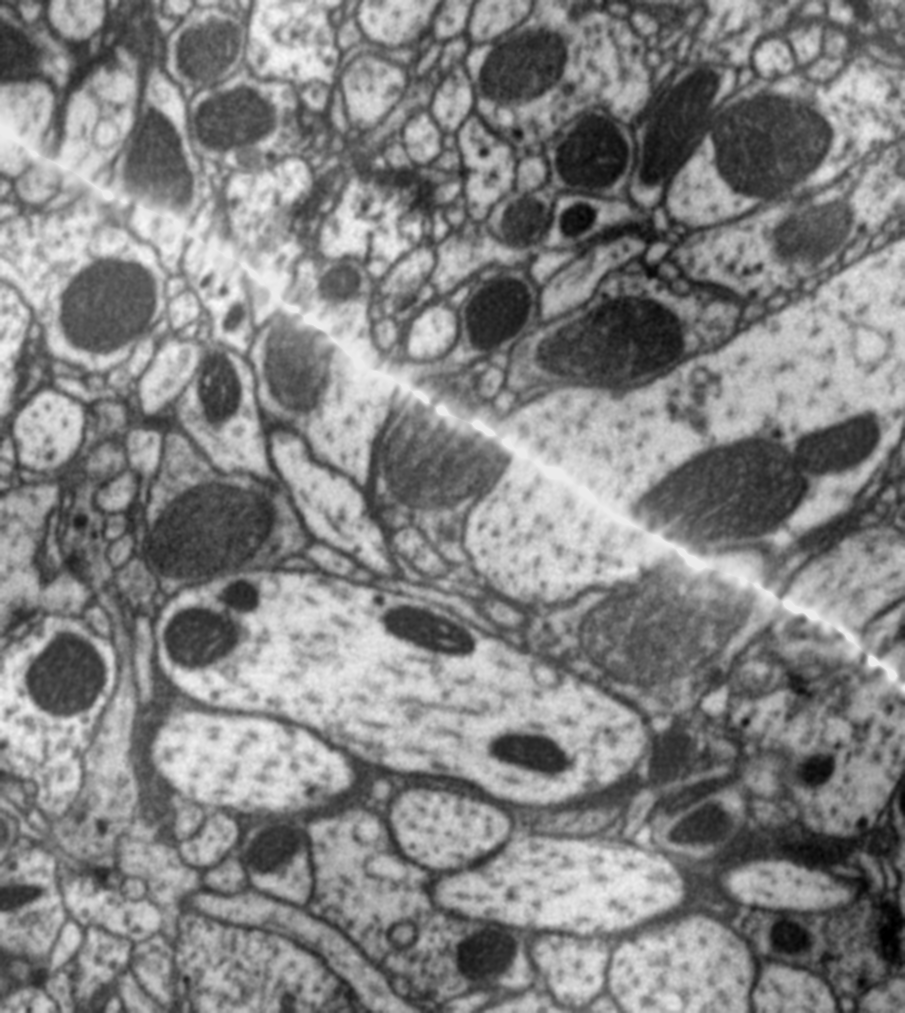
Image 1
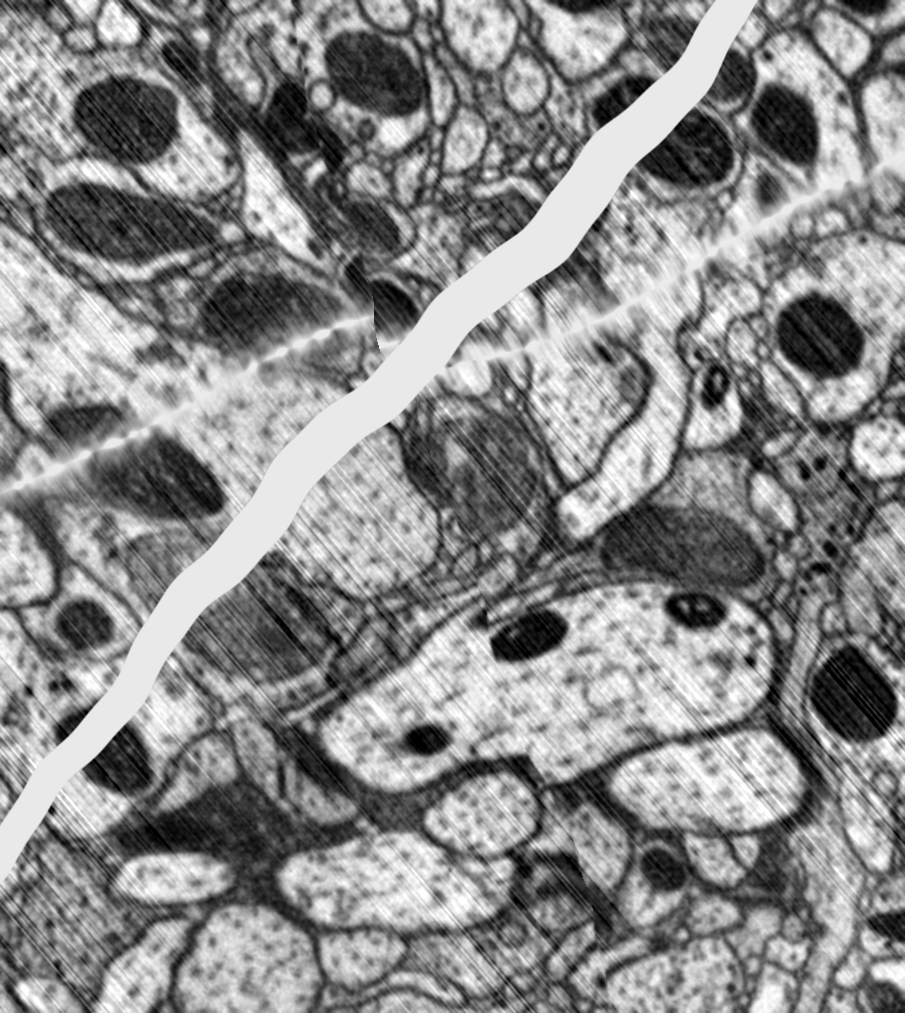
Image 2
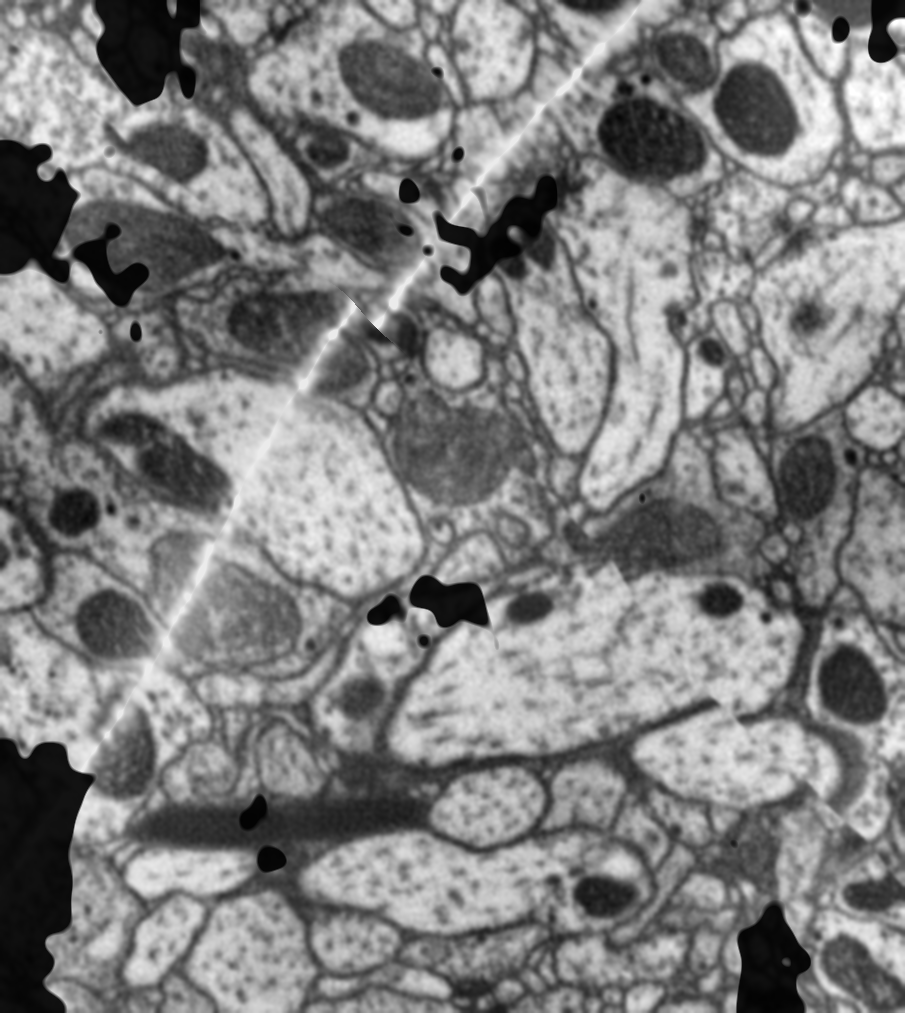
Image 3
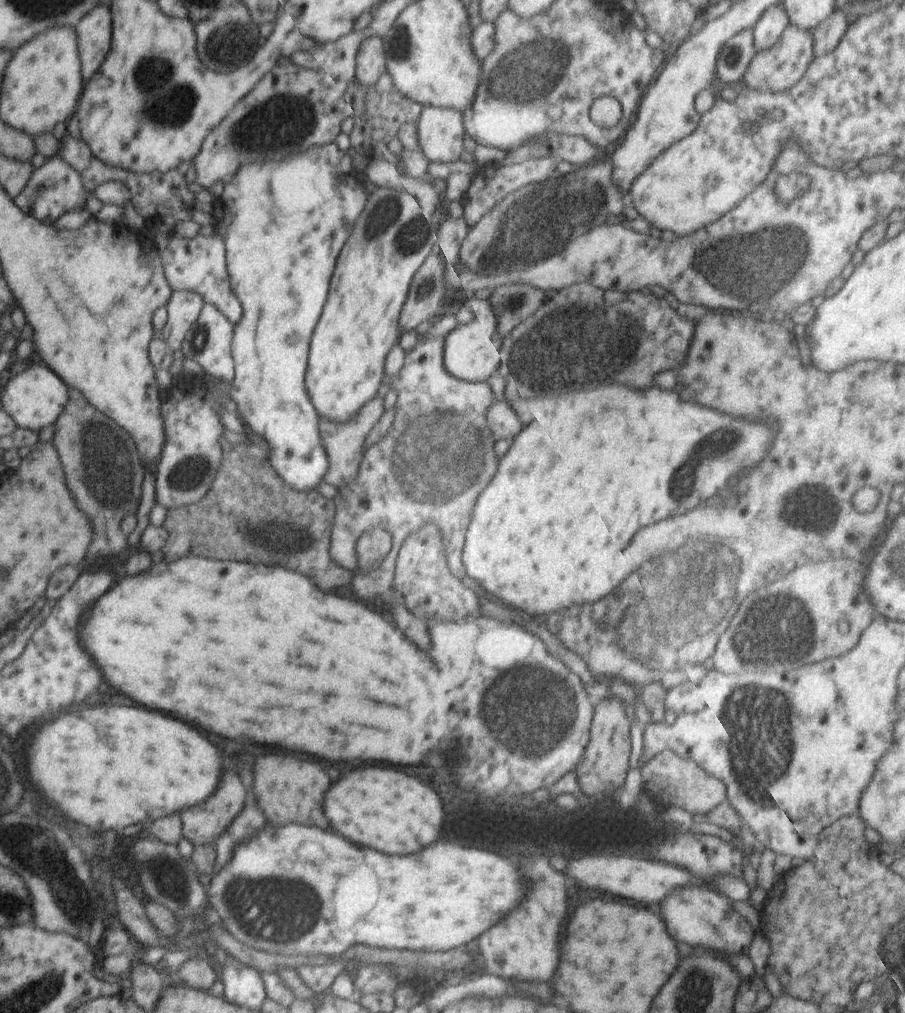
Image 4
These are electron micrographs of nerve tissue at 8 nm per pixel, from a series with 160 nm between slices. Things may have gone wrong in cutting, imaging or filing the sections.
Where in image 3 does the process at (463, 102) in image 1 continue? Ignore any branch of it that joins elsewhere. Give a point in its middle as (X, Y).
(435, 55)

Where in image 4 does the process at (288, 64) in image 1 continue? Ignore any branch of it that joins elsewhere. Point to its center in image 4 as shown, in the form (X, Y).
(147, 110)

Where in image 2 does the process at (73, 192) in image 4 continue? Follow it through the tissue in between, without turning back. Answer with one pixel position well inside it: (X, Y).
(898, 227)

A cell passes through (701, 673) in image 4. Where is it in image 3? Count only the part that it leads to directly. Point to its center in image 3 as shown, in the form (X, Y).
(217, 689)

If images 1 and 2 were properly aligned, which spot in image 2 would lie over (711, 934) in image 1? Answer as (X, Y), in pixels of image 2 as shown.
(202, 930)

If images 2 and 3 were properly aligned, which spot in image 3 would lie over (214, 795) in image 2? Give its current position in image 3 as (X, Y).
(196, 792)

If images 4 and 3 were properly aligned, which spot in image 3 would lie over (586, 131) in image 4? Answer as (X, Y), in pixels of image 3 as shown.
(329, 141)

